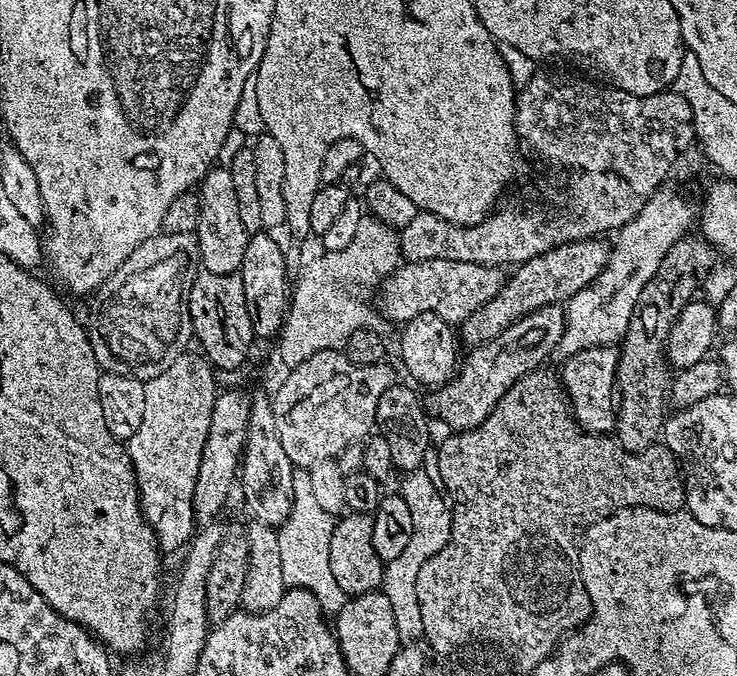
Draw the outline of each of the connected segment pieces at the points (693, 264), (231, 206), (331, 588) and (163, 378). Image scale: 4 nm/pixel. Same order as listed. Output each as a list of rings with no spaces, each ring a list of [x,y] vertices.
[[[699,235],[683,236],[662,258],[658,274],[650,278],[646,290],[636,307],[630,326],[626,330],[616,358],[616,431],[614,438],[628,452],[641,452],[654,446],[661,439],[664,431],[666,411],[670,404],[670,389],[674,379],[670,371],[666,349],[668,335],[682,310],[697,295],[704,275],[718,259],[711,244]]]
[[[213,166],[204,175],[198,185],[200,209],[198,210],[198,226],[194,233],[196,248],[200,251],[203,271],[210,274],[239,273],[242,254],[246,254],[246,242],[249,232],[242,226],[242,218],[238,214],[238,198],[234,194],[234,181],[230,178],[227,166]]]
[[[296,470],[293,474],[293,505],[289,516],[278,528],[278,551],[282,558],[282,578],[288,588],[305,588],[318,598],[321,606],[330,614],[344,609],[349,596],[338,586],[330,570],[330,534],[336,520],[333,513],[322,510],[310,490],[310,474],[307,470]]]
[[[192,355],[179,356],[169,368],[158,374],[158,378],[145,383],[146,411],[142,414],[142,426],[138,426],[138,434],[126,441],[128,457],[136,475],[136,489],[140,492],[140,515],[144,517],[144,523],[152,527],[157,545],[165,553],[176,552],[179,548],[181,551],[192,539],[198,524],[192,505],[194,482],[198,478],[198,466],[202,463],[202,446],[206,446],[206,430],[210,430],[210,414],[218,391],[217,373],[212,365],[203,355]]]

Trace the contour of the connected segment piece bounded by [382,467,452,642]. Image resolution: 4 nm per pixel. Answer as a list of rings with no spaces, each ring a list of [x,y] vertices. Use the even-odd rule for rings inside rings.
[[[419,467],[407,473],[398,488],[399,496],[410,509],[410,519],[414,521],[414,534],[410,534],[410,543],[406,550],[402,550],[398,558],[387,561],[384,566],[382,591],[386,598],[390,598],[390,608],[398,626],[398,638],[401,642],[416,642],[424,635],[422,610],[418,610],[418,570],[422,570],[422,566],[447,546],[452,538],[452,510],[449,501],[438,487],[433,473],[424,471],[423,467]]]

